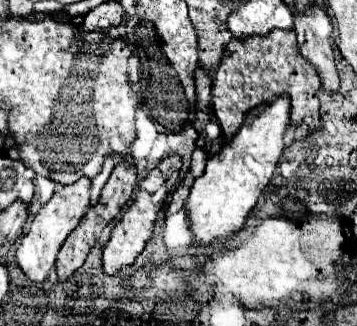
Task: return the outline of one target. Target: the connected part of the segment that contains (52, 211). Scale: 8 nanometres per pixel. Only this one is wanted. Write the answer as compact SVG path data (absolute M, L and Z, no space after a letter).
M81 176L73 184L57 186L57 192L51 196L51 200L45 206L41 206L41 210L35 214L29 232L23 236L23 242L17 248L17 264L33 282L43 282L47 278L49 270L55 264L61 244L73 232L79 218L89 208L89 186L91 186L91 180L87 176Z

